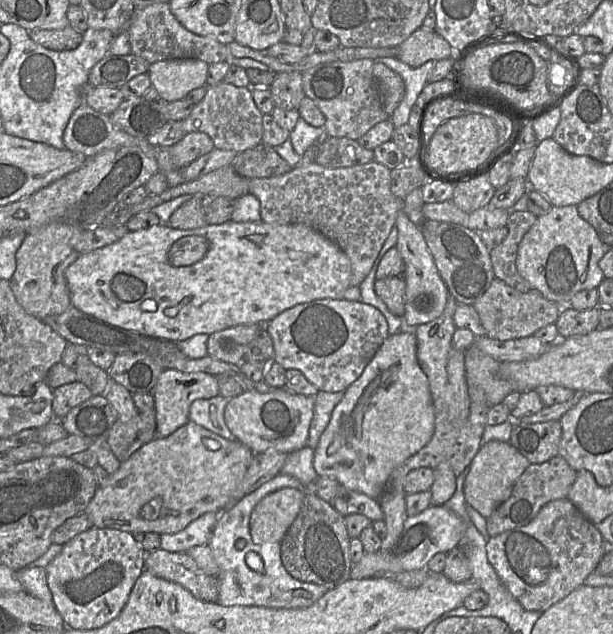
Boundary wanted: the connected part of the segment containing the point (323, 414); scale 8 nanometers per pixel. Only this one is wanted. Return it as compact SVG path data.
M318 391L315 397L314 415L309 428L307 446L315 449L319 439L328 426L332 411L340 402L344 392L325 392Z

